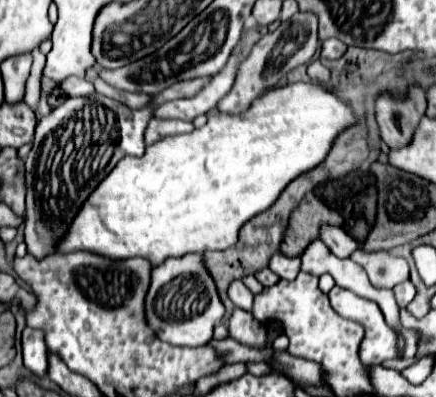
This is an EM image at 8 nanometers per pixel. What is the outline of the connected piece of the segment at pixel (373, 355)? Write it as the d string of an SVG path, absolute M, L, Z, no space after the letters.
M333 287L329 291L329 299L331 299L331 307L345 319L351 319L351 321L357 321L359 325L363 325L365 329L365 337L361 341L361 349L359 349L359 357L363 361L363 365L381 365L389 359L399 359L399 347L397 347L397 333L385 323L383 319L383 313L381 309L377 307L375 301L369 301L369 299L361 299L357 297L355 293L343 289L343 287Z

